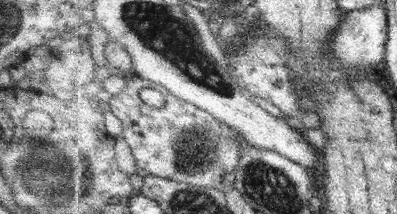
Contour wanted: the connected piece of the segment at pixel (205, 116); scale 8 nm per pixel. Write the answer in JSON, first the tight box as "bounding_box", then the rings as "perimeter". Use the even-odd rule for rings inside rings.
{"bounding_box":[107,77,246,188],"perimeter":[[[138,77],[126,88],[126,92],[122,92],[122,95],[118,98],[108,102],[107,108],[111,109],[111,112],[122,122],[122,136],[131,149],[138,171],[144,174],[202,188],[219,188],[224,176],[230,174],[230,172],[234,173],[240,166],[241,140],[246,139],[241,132],[216,118],[210,111],[205,111],[202,107],[171,94],[166,88],[152,82],[152,80]],[[144,88],[154,88],[154,90],[162,91],[162,94],[166,95],[166,106],[164,108],[154,108],[143,102],[141,92]]]}

